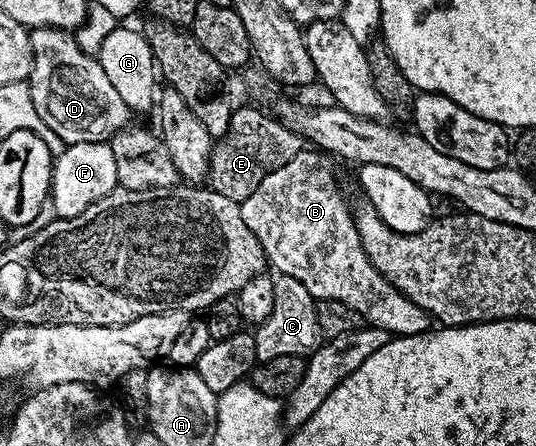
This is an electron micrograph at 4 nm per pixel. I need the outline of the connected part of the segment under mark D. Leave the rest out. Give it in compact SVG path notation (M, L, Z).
M35 28L30 35L33 68L29 85L33 108L37 108L37 116L41 116L41 120L45 120L53 132L57 132L64 144L107 142L132 121L133 111L105 76L98 57L83 52L74 33Z

